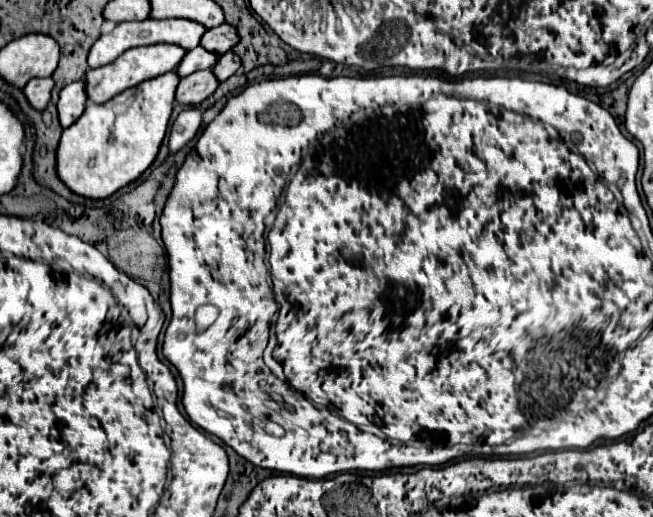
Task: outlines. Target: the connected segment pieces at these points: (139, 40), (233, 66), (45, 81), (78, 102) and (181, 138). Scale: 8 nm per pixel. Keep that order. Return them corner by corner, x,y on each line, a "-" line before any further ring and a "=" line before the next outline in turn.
147,18
147,20
141,20
141,22
121,22
109,34
103,34
95,40
95,44
89,50
87,64
91,68
99,68
99,66
113,62
117,56
121,56
129,48
151,46
151,44
161,44
161,42
177,44
185,50
193,50
193,48
199,46
203,32
205,32
203,26
197,26
195,22
189,22
189,20
153,20
153,18
=
229,50
229,52
225,52
225,54
221,54
221,56
217,58
217,62
215,62
215,66
213,66
213,74
215,74
215,78
217,78
219,82
223,82
223,80
227,80
229,76
233,76
239,68
241,68
241,60
237,58
237,54
233,54
233,52
=
33,78
23,86
23,94
27,98
27,102
35,108
35,110
45,110
49,98
51,98
51,88
53,88
53,80
51,78
=
73,82
61,90
59,102
57,102
57,114
59,114
59,122
63,128
73,124
81,116
85,102
87,98
85,98
83,82
=
197,108
183,110
171,126
169,152
175,154
177,150
181,150
197,134
199,126
201,126
201,110
197,110

